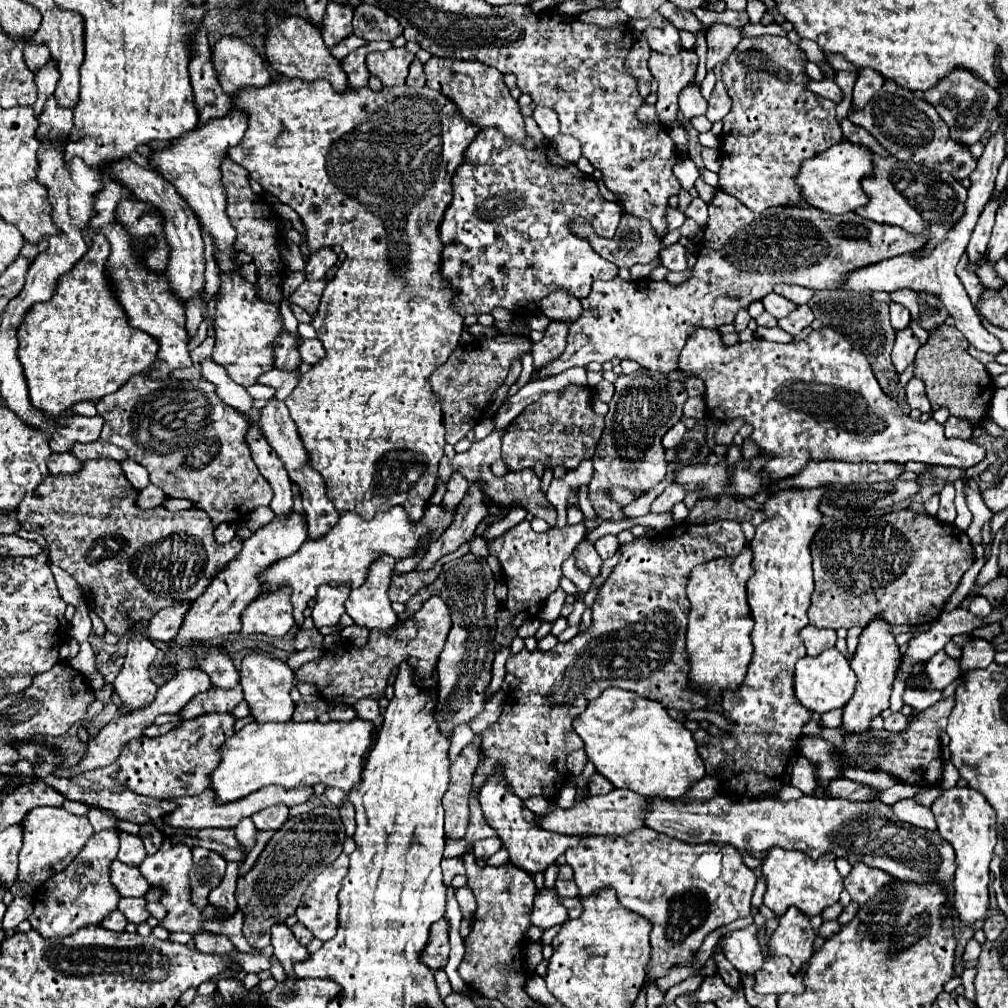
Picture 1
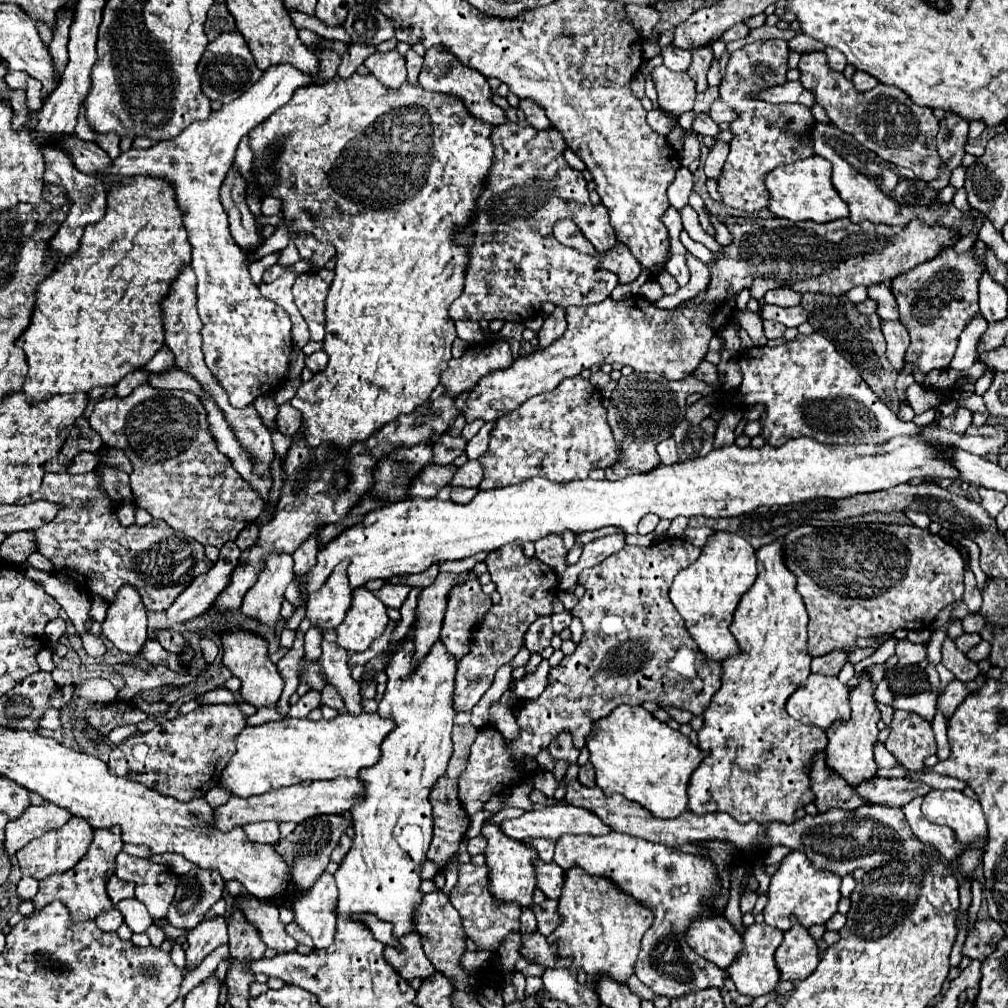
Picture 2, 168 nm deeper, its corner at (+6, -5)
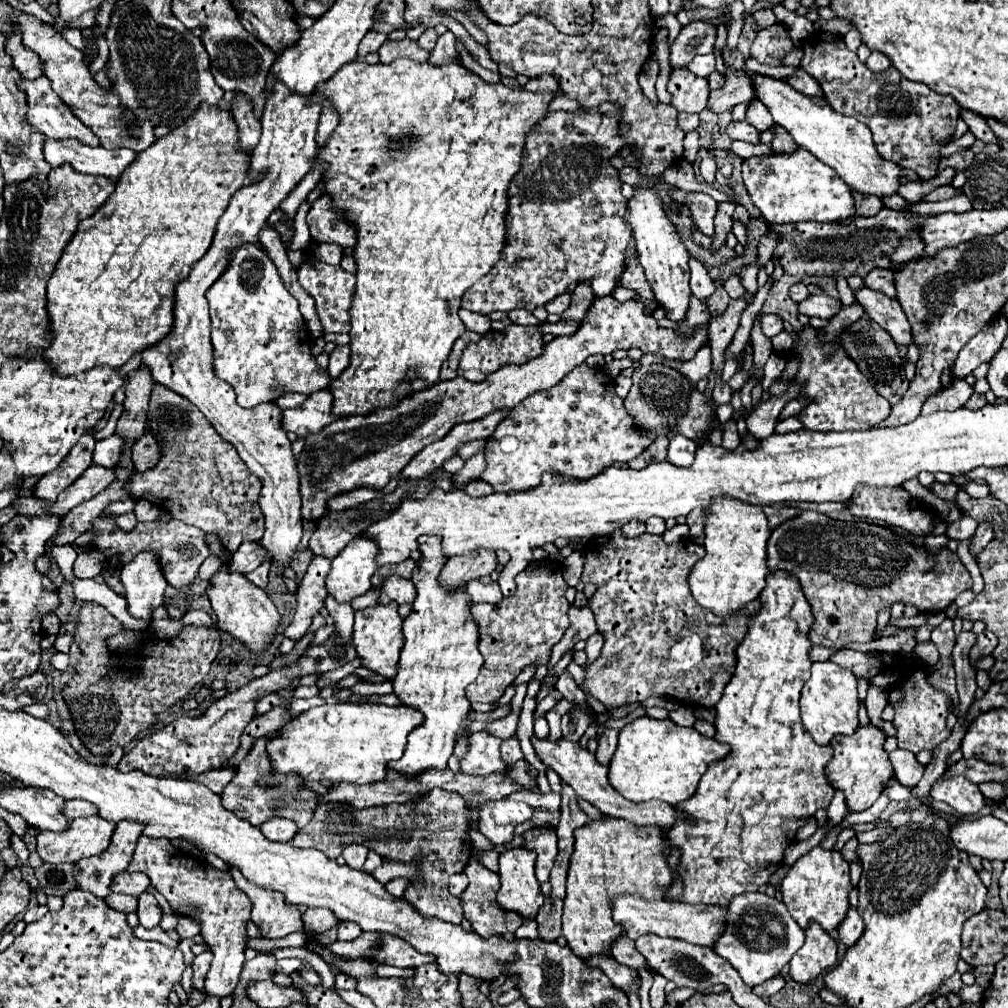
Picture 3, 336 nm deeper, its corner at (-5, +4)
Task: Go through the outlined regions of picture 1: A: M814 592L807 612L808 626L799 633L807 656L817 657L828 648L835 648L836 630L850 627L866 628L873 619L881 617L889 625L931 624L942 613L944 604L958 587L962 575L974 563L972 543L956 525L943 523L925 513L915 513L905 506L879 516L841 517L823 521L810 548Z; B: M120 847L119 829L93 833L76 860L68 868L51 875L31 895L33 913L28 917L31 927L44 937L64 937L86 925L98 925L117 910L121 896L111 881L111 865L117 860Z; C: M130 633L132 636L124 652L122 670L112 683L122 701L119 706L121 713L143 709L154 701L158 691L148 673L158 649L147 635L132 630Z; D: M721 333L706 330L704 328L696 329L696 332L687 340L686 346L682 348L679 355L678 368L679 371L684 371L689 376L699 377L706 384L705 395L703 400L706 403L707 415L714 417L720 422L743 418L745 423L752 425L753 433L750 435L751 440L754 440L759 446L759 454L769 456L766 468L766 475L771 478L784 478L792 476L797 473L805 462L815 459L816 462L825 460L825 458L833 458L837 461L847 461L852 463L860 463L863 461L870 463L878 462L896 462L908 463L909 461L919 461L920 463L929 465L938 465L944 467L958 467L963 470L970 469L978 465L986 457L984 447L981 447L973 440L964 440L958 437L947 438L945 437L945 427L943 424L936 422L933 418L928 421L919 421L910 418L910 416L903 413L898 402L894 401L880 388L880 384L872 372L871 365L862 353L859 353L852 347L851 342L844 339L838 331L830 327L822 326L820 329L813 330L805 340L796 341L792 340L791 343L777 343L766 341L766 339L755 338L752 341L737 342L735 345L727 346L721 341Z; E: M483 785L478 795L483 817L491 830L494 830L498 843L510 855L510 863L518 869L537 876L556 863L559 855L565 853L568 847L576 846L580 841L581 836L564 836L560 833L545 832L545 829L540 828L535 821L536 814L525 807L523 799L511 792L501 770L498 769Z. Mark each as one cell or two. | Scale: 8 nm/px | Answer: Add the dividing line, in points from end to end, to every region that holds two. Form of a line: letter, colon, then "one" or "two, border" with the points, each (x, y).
A: two, border (809, 624), (822, 627), (835, 630)
B: one
C: one
D: one
E: one

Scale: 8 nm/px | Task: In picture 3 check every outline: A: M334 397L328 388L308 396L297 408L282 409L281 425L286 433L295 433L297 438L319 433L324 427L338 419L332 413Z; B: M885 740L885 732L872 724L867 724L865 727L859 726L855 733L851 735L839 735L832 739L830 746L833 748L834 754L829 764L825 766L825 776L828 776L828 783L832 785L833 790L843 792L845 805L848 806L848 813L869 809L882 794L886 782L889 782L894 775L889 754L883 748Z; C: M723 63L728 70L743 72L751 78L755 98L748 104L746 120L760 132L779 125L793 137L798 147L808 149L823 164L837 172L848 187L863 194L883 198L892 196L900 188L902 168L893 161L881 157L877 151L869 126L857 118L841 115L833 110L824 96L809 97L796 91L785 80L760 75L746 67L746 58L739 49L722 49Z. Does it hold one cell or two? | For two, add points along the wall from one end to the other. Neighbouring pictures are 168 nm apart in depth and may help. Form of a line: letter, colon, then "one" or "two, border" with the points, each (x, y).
A: one
B: one
C: two, border (755, 98), (762, 102), (776, 124)

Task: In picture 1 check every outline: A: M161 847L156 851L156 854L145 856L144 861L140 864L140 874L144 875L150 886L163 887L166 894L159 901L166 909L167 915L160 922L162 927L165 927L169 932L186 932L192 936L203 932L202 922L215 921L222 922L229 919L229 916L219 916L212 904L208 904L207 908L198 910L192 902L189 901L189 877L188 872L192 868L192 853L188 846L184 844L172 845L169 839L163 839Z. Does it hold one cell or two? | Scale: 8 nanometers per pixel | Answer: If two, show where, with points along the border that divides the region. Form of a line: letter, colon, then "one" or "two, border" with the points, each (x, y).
A: one

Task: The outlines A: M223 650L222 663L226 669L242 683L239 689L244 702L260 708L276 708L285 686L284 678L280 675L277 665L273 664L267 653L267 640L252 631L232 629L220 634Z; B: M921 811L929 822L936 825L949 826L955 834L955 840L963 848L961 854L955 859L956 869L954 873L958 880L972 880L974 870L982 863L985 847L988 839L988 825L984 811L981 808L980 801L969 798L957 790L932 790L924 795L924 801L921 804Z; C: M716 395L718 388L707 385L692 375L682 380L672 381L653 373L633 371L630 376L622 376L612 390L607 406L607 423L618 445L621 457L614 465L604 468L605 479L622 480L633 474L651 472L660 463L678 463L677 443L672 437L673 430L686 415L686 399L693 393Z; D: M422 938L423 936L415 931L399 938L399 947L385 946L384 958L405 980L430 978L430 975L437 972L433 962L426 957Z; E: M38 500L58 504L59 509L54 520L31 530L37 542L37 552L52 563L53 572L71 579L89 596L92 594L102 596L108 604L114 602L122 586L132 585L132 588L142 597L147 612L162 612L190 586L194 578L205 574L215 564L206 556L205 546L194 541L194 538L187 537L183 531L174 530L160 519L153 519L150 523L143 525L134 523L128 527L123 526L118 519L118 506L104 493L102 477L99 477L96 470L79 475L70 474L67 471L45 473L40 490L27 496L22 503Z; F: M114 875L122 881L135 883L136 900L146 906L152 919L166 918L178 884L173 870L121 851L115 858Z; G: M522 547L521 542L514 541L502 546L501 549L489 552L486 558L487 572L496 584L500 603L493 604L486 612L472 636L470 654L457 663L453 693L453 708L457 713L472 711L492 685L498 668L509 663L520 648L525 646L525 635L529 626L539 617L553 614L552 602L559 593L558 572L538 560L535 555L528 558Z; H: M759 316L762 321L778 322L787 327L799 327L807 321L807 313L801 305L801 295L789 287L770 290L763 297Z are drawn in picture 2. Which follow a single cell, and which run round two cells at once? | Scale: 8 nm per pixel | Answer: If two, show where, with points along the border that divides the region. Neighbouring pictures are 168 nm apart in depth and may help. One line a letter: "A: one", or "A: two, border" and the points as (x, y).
A: one
B: one
C: two, border (671, 437), (665, 436), (655, 446), (661, 462)
D: one
E: one
F: one
G: one
H: two, border (763, 303), (769, 302), (783, 306), (800, 305)

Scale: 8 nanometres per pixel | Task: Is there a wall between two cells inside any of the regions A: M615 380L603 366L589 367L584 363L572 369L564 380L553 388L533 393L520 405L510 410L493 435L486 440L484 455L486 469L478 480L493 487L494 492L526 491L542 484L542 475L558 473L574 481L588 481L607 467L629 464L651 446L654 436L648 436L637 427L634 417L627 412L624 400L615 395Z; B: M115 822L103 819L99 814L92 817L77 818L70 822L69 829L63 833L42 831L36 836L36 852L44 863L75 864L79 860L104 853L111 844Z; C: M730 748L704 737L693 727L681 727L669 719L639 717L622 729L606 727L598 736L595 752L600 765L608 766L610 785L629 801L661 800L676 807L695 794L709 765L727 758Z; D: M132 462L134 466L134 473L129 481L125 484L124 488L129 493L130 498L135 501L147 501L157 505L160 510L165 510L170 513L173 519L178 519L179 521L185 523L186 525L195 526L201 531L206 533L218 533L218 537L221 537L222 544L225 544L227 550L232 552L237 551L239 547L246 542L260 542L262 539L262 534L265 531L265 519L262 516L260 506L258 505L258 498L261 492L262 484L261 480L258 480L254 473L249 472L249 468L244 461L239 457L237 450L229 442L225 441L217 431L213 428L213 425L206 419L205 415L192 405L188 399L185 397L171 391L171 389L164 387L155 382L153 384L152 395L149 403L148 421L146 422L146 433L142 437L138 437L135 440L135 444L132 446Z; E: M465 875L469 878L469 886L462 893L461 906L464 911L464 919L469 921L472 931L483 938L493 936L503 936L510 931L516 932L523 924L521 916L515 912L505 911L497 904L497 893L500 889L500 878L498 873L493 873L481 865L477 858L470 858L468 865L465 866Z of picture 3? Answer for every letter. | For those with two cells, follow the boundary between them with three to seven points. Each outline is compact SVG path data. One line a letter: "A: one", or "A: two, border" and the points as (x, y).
A: one
B: one
C: two, border (619, 731), (616, 749), (610, 758), (608, 766)
D: two, border (146, 432), (149, 431), (156, 438), (160, 456), (157, 464), (152, 468), (134, 472)
E: one

